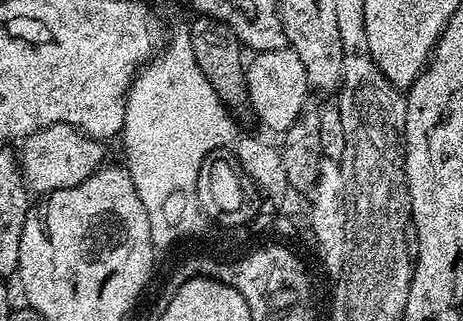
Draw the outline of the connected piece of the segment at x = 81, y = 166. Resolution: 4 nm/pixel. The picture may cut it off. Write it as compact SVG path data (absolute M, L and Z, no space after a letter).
M51 125L39 129L23 138L21 149L18 149L20 169L24 172L24 184L36 195L47 195L59 189L78 187L90 175L105 164L105 142L94 137L87 137L80 129L72 125Z

